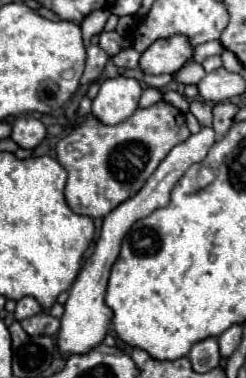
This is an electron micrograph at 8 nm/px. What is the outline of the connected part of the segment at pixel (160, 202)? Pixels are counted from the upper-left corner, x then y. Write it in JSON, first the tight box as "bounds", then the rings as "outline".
{"bounds":[59,128,215,356],"outline":[[[201,128],[197,134],[191,134],[185,142],[177,144],[165,156],[165,160],[157,166],[157,170],[151,174],[151,178],[145,182],[145,186],[135,196],[121,202],[115,210],[111,210],[103,218],[103,228],[101,228],[99,240],[95,244],[95,252],[83,264],[83,268],[71,288],[69,300],[65,302],[65,312],[61,316],[61,330],[59,330],[59,350],[63,352],[63,356],[71,356],[75,352],[87,352],[87,348],[93,348],[95,344],[99,344],[103,340],[103,336],[107,334],[109,322],[111,322],[111,310],[107,308],[103,296],[105,296],[105,288],[107,288],[107,280],[109,280],[109,270],[119,254],[123,236],[139,218],[149,216],[153,210],[169,204],[169,196],[171,196],[171,190],[175,188],[175,184],[181,180],[181,176],[187,172],[187,168],[191,164],[195,164],[207,156],[207,152],[213,144],[215,144],[213,128]]]}

